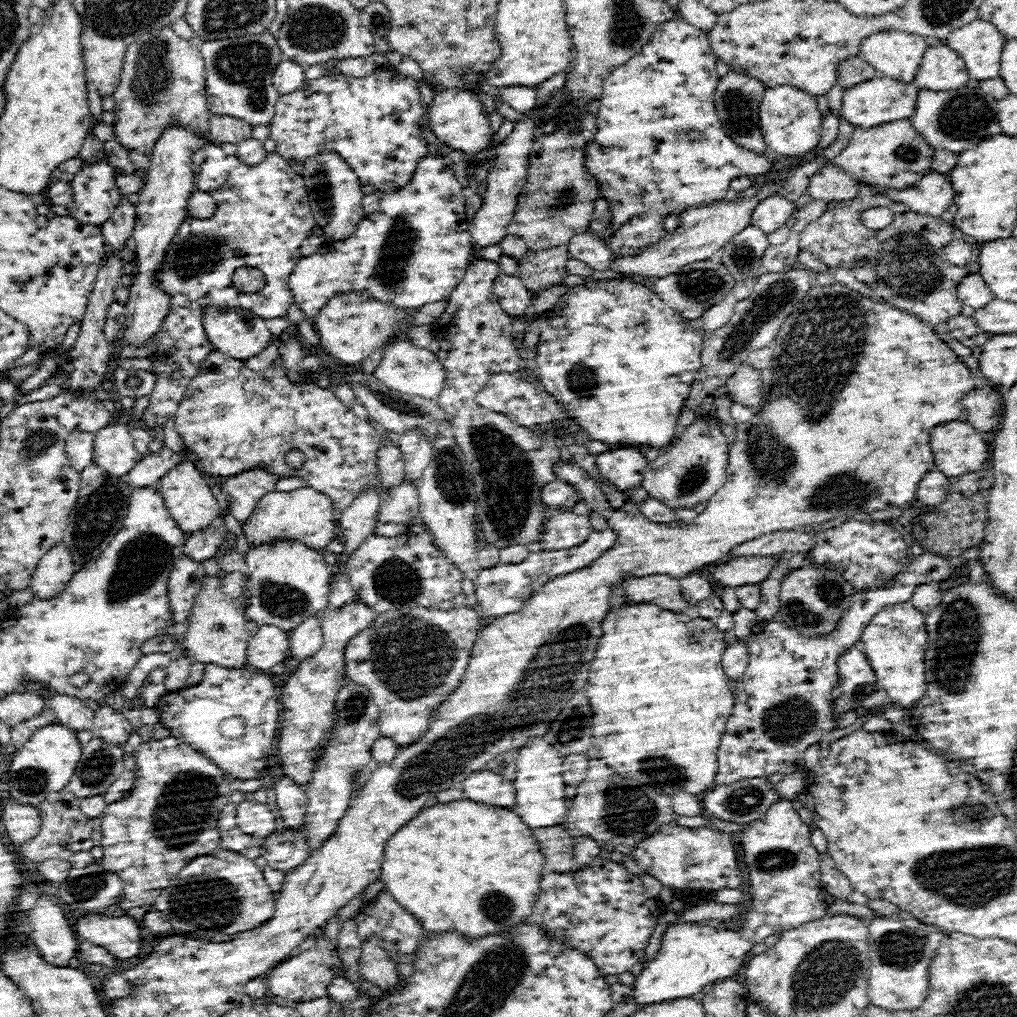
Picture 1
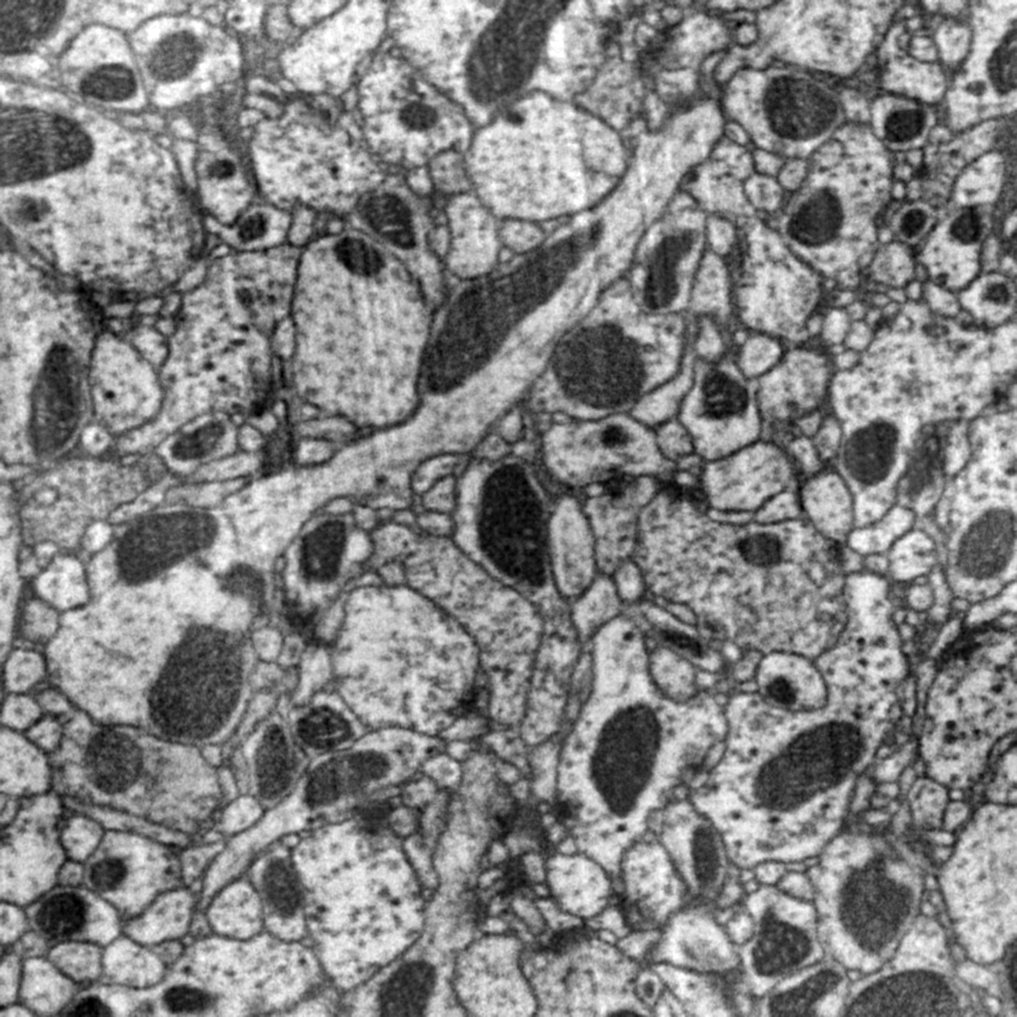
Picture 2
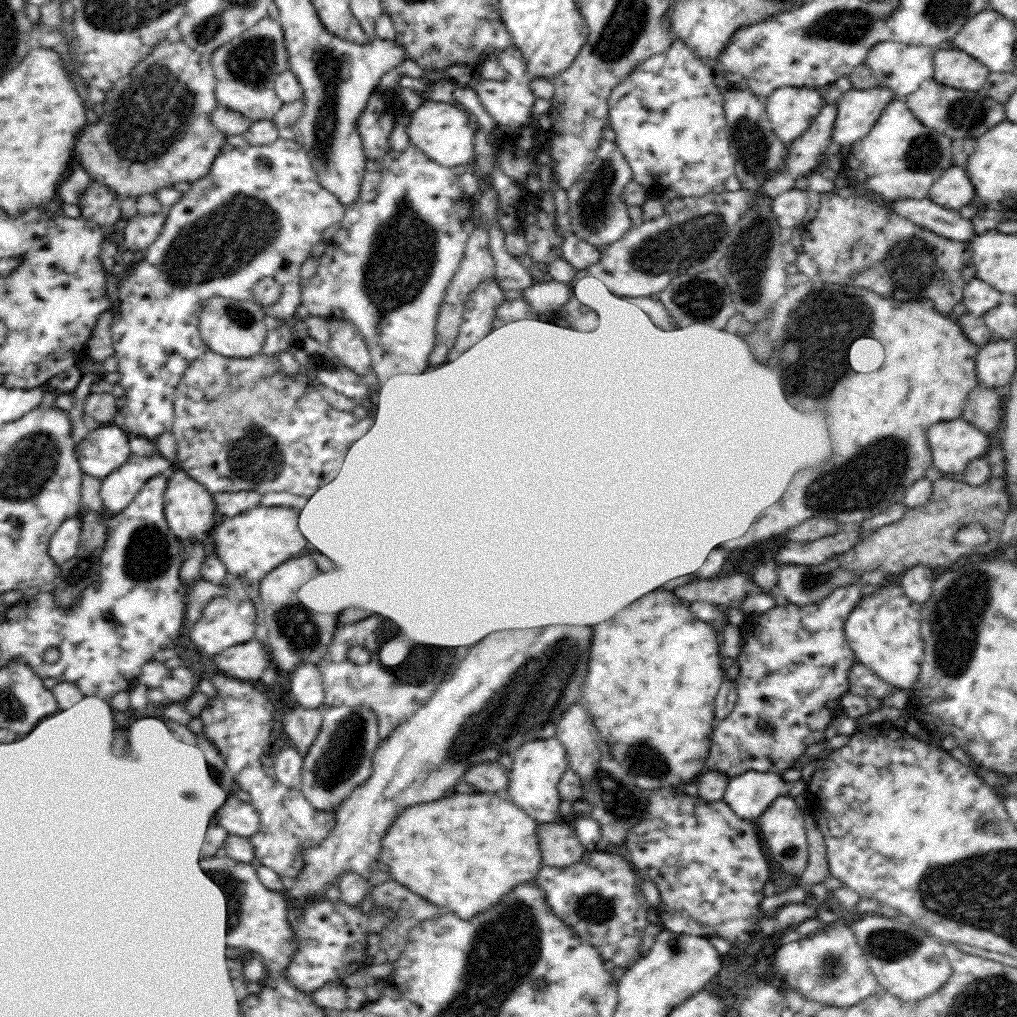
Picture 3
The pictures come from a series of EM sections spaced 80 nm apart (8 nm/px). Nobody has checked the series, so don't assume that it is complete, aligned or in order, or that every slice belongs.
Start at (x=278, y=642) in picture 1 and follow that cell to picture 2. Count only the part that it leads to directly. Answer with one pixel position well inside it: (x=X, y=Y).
(x=759, y=353)

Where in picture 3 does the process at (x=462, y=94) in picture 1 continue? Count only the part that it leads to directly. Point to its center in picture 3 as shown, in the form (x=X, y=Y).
(x=441, y=132)

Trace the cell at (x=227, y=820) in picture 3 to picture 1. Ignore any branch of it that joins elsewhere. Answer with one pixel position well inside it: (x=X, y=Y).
(x=255, y=818)

